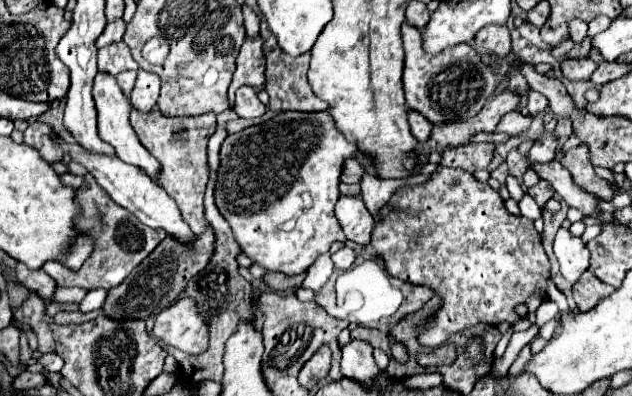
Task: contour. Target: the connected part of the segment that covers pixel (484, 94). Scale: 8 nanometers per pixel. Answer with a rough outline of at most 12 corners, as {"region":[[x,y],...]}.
{"region":[[401,27],[407,107],[475,117],[499,85],[469,43],[425,53]]}

